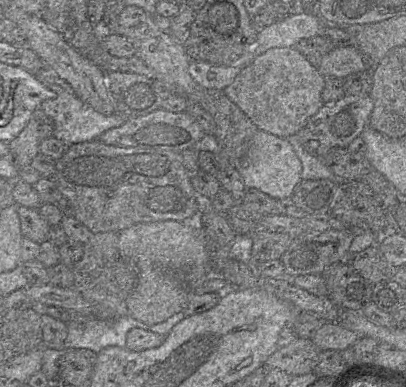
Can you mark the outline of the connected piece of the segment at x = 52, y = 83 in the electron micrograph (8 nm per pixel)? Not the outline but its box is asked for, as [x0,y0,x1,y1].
[34,66,129,146]

